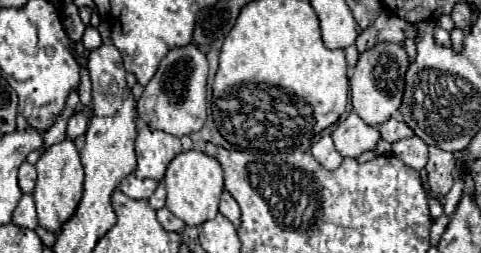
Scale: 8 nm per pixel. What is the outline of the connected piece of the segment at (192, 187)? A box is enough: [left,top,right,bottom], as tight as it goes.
[163,150,223,226]

